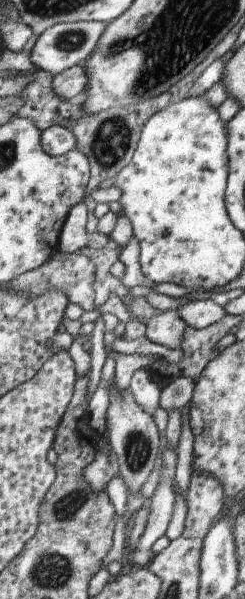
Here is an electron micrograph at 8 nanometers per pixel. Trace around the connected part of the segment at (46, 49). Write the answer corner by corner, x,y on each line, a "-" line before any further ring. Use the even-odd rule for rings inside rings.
92,21
64,22
54,25
34,44
31,61
39,69
48,71
54,76
86,63
88,57
92,55
92,49
96,49
99,37
102,37
106,31
104,27
106,27
106,23

